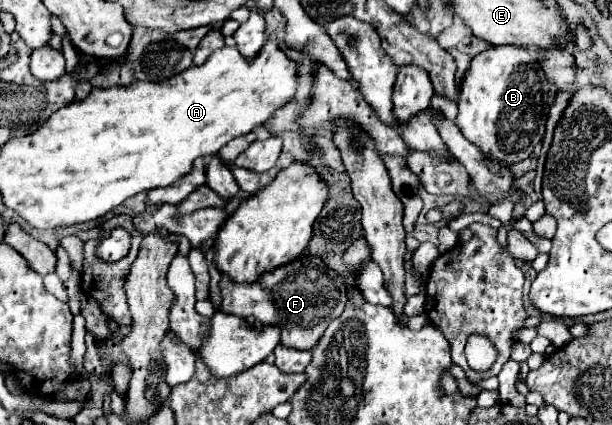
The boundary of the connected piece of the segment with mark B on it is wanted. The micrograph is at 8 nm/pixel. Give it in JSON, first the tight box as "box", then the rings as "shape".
{"box":[457,45,549,165],"shape":[[[489,45],[471,59],[461,81],[457,125],[487,157],[505,161],[507,165],[523,161],[543,139],[549,113],[549,87],[543,69],[525,47]]]}

